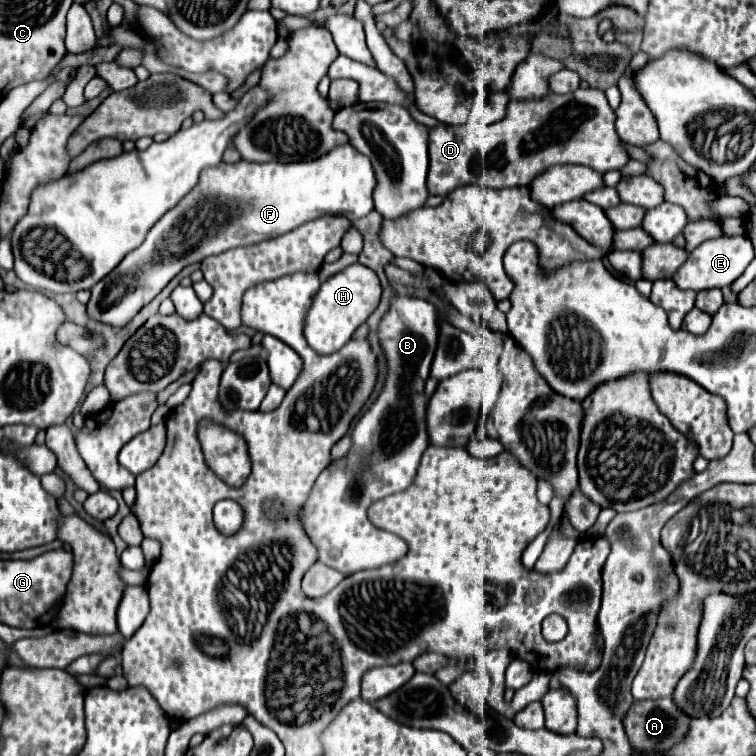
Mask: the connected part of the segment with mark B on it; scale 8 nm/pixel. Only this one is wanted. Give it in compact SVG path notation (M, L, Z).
M397 296L393 300L377 332L389 366L385 388L353 428L351 452L321 472L309 500L295 512L305 534L317 548L319 562L345 576L393 564L407 554L405 540L375 528L367 518L367 508L389 494L409 488L417 474L421 454L429 446L423 386L437 350L437 324L439 312L431 302L411 296Z

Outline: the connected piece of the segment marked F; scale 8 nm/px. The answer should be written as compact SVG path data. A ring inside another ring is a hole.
M351 144L337 146L329 154L309 162L257 164L241 160L237 164L221 162L217 168L205 168L197 188L161 216L149 230L143 246L129 252L105 280L93 286L87 312L99 322L125 326L133 314L151 302L189 264L229 248L277 238L325 214L351 212L351 222L367 216L373 210L375 184L369 158Z

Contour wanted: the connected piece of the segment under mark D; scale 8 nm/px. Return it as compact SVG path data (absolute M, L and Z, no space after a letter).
M577 88L571 94L547 94L537 100L509 100L507 116L491 124L487 130L469 126L439 126L429 134L429 174L427 188L433 196L447 196L455 188L467 184L479 184L487 188L513 188L527 186L537 174L555 164L581 164L597 172L621 170L627 164L627 154L615 130L615 112L607 104L607 98L597 88Z

